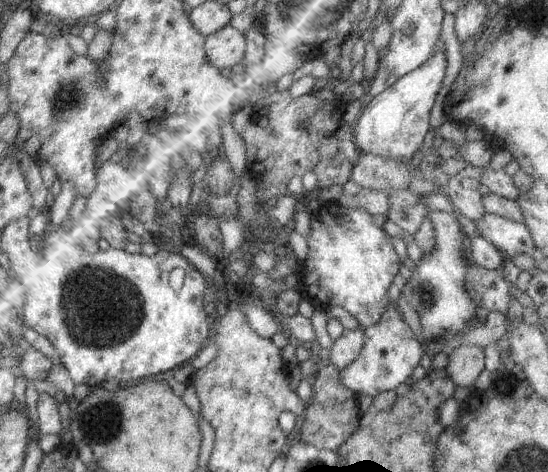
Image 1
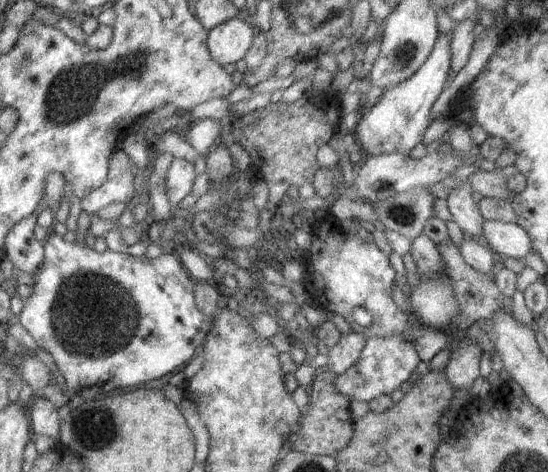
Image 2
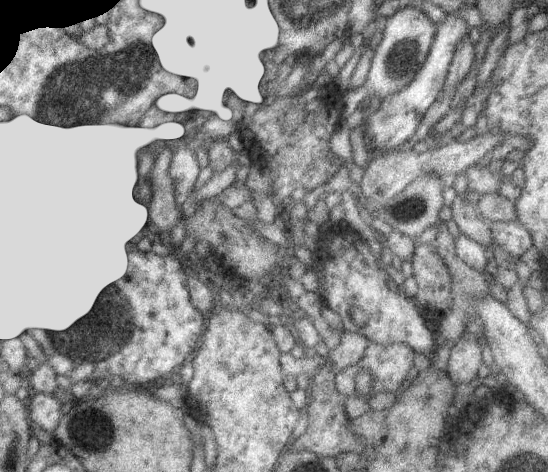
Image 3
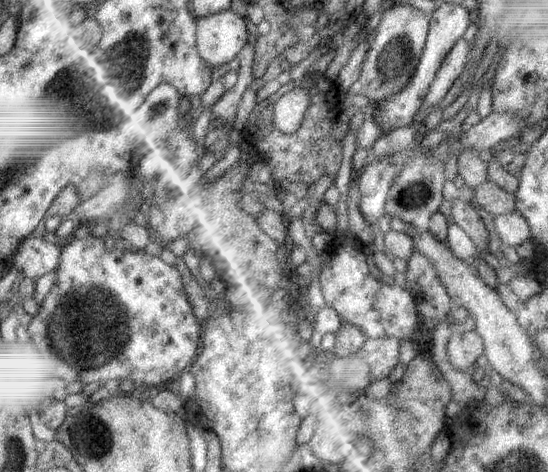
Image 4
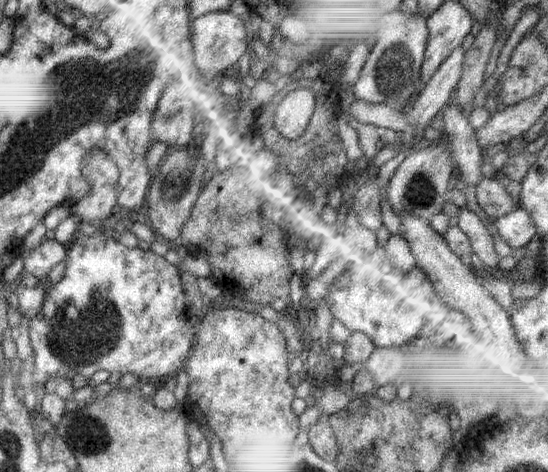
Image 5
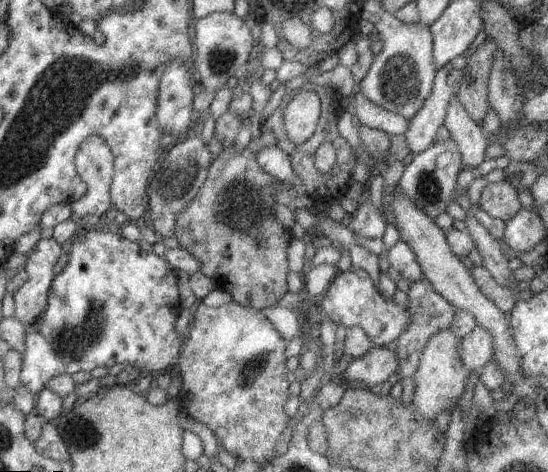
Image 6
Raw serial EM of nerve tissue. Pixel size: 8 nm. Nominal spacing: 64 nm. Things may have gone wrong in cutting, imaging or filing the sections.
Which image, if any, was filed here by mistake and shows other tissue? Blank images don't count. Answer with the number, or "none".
none

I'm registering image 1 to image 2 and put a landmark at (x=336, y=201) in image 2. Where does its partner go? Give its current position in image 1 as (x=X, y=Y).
(x=340, y=196)

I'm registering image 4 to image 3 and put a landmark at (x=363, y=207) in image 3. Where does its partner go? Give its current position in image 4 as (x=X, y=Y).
(x=359, y=201)

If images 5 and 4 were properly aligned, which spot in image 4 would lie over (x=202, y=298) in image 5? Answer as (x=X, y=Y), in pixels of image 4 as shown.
(x=202, y=301)

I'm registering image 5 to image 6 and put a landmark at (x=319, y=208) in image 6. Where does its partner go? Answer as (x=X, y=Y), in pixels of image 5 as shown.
(x=314, y=206)

